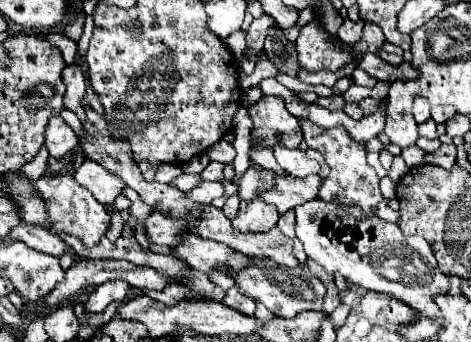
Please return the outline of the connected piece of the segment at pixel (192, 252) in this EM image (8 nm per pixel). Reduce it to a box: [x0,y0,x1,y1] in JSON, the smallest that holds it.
[171,232,249,274]

